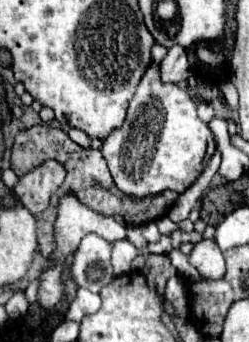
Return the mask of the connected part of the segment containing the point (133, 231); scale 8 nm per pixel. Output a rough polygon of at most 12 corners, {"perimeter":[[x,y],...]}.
{"perimeter":[[138,226],[127,228],[127,239],[138,248],[148,245]]}

